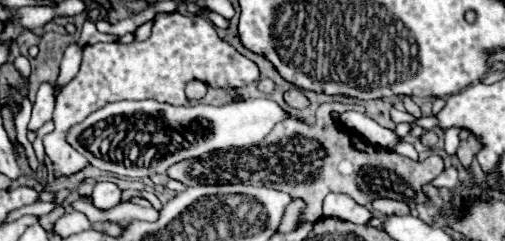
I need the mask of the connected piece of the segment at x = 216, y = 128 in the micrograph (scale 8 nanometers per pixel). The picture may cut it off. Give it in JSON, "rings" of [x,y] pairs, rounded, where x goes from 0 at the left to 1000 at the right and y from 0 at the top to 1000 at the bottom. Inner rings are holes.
{"rings":[[[479,415],[479,423],[455,423],[444,440],[341,440],[341,432],[297,432],[297,465],[305,481],[317,481],[337,515],[337,531],[384,531],[392,539],[392,581],[376,598],[376,614],[352,614],[349,631],[325,639],[313,680],[305,689],[305,714],[329,714],[333,689],[368,664],[368,656],[392,656],[420,622],[448,622],[448,614],[491,614],[503,598],[515,598],[531,548],[543,531],[547,506],[570,490],[570,473],[539,415]]]}

